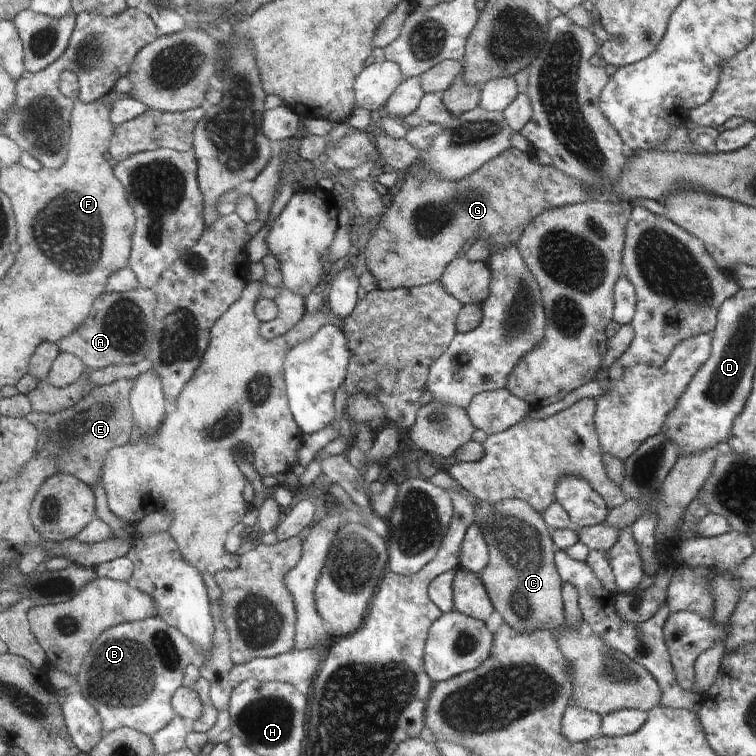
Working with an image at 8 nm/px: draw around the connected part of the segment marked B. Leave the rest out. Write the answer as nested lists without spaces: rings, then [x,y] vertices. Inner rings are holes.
[[[157,616],[122,623],[109,627],[95,641],[77,673],[75,688],[96,710],[104,731],[114,731],[124,727],[152,737],[175,719],[171,697],[182,687],[186,669],[195,665],[196,661],[195,648],[191,642],[178,629],[168,625],[166,621],[159,620]]]

